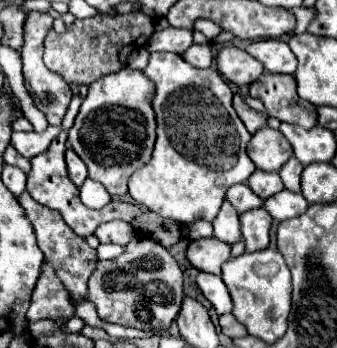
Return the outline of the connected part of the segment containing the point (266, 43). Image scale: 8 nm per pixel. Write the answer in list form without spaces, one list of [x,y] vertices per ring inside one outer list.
[[[262,40],[246,46],[246,52],[262,62],[264,70],[270,74],[294,74],[296,56],[284,40]]]

